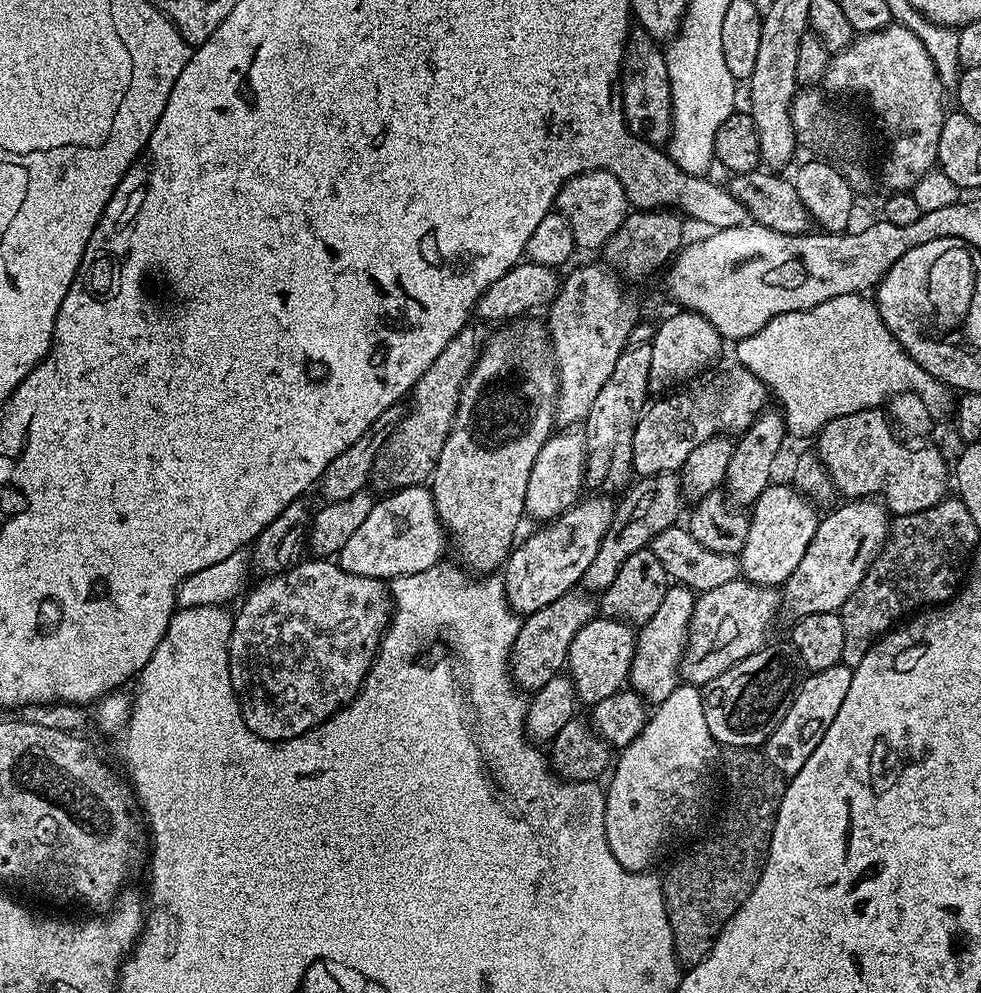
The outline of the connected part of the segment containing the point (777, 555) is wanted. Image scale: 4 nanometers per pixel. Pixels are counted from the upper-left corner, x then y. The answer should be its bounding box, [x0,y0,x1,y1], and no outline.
[738,482,821,588]

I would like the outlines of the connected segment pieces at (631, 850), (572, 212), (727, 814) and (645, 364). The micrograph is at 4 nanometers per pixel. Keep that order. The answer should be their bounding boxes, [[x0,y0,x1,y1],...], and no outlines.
[[605,682,718,872],[554,171,630,249],[662,748,786,969],[582,345,651,494]]

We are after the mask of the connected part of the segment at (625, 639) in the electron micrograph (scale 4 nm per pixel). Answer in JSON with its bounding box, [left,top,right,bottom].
[567,614,636,706]

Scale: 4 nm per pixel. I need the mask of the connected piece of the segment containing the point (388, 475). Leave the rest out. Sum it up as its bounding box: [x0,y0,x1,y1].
[370,326,482,490]

